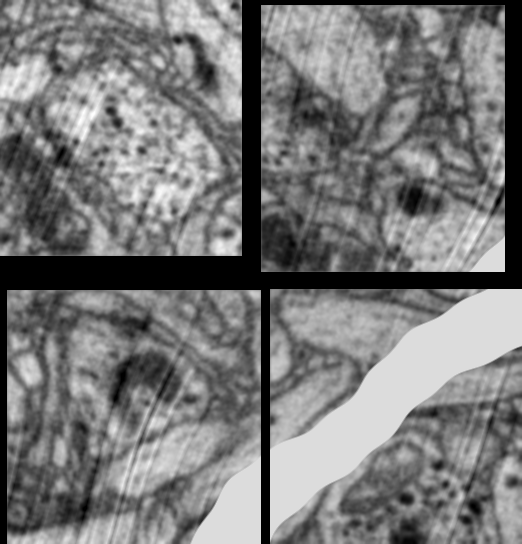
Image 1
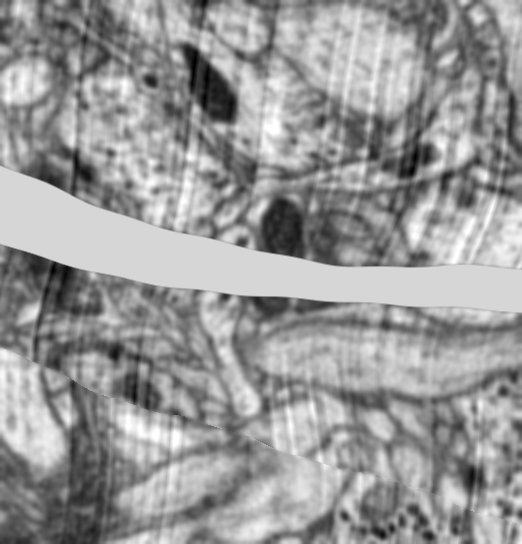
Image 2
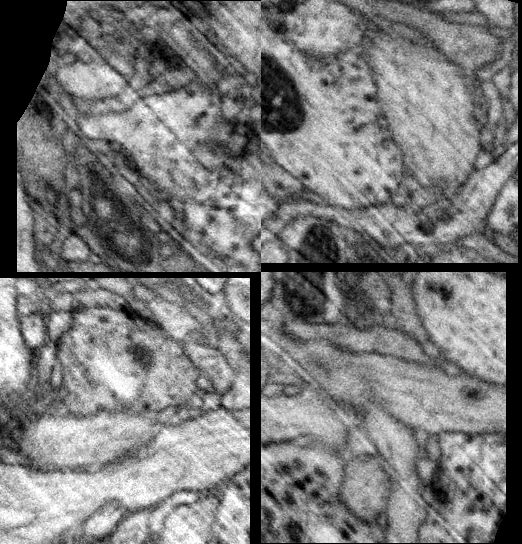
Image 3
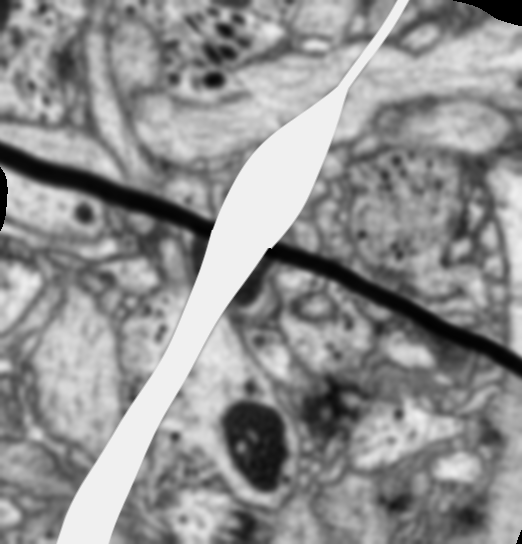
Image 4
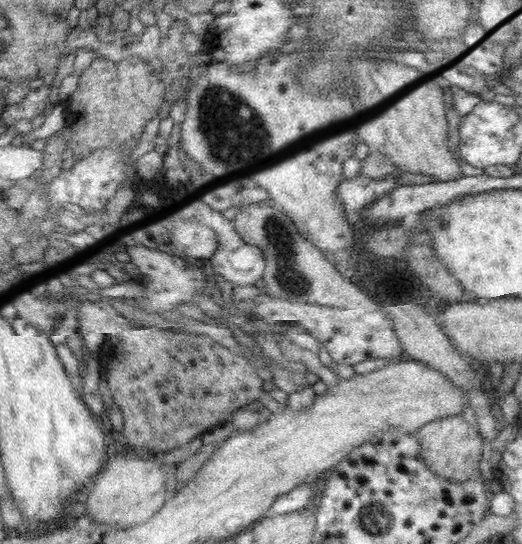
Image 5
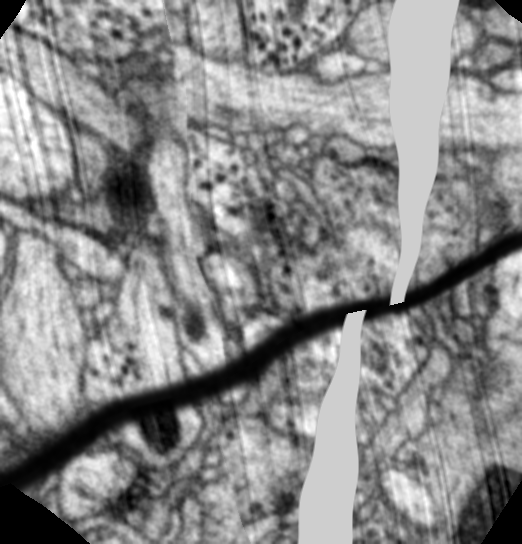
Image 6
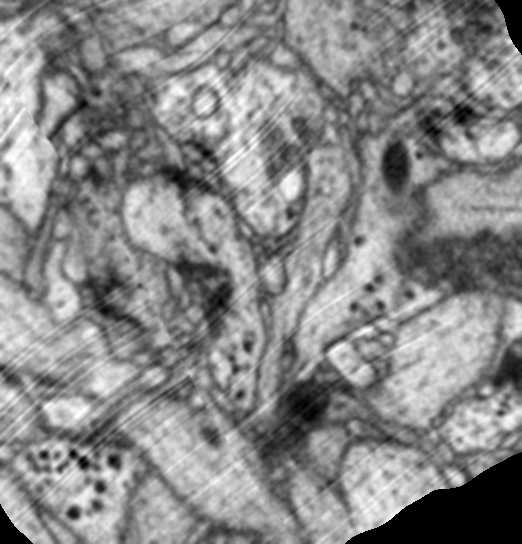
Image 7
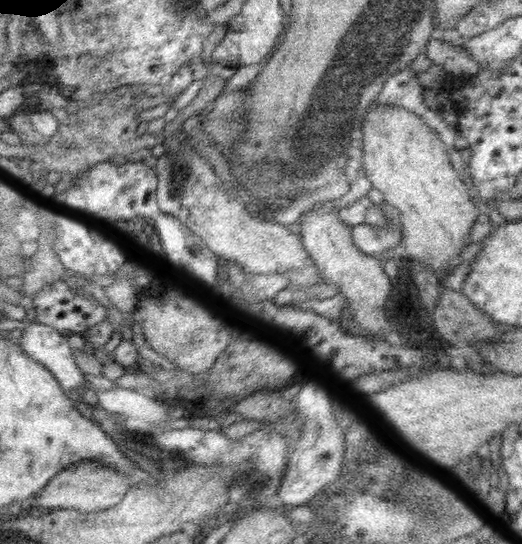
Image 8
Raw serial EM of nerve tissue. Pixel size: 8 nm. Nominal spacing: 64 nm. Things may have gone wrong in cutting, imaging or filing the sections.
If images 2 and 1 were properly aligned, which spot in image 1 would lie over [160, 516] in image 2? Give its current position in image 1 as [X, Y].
[126, 500]

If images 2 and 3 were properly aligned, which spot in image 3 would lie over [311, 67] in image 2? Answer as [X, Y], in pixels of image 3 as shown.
[385, 86]

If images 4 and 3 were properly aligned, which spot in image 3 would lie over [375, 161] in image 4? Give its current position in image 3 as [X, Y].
[150, 408]

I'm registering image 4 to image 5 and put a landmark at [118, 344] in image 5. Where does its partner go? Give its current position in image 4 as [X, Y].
[437, 239]

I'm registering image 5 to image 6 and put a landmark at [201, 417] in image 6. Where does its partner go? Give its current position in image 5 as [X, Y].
[188, 152]

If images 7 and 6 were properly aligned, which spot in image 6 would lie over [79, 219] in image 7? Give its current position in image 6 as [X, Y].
[478, 232]

